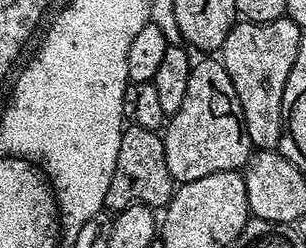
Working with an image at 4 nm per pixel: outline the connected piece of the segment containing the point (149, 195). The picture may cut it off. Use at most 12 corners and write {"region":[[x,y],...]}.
{"region":[[123,127],[105,207],[170,203],[162,136]]}

